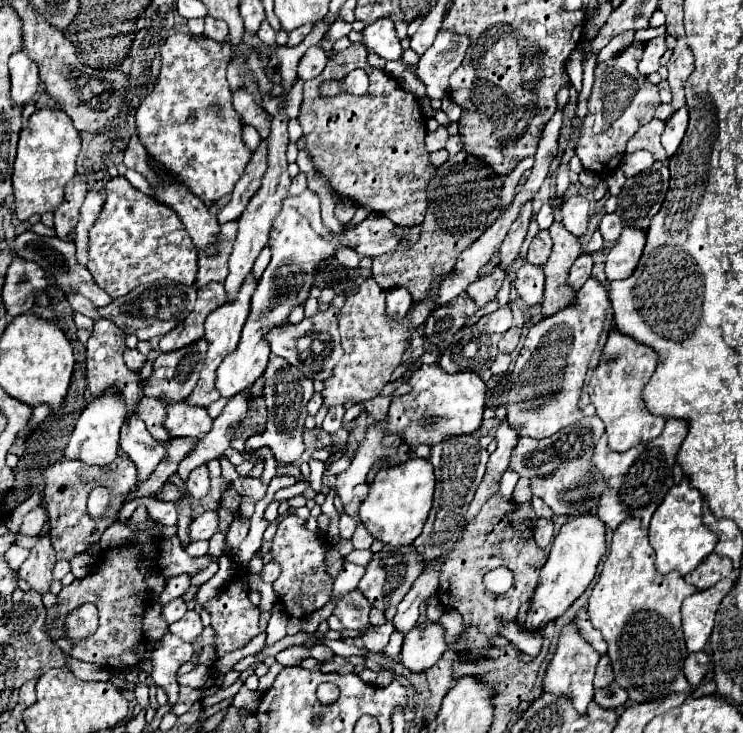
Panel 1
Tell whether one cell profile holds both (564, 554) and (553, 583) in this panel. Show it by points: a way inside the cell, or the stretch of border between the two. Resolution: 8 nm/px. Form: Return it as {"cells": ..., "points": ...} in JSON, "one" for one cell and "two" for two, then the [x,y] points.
{"cells":"one","points":[[560,588]]}

